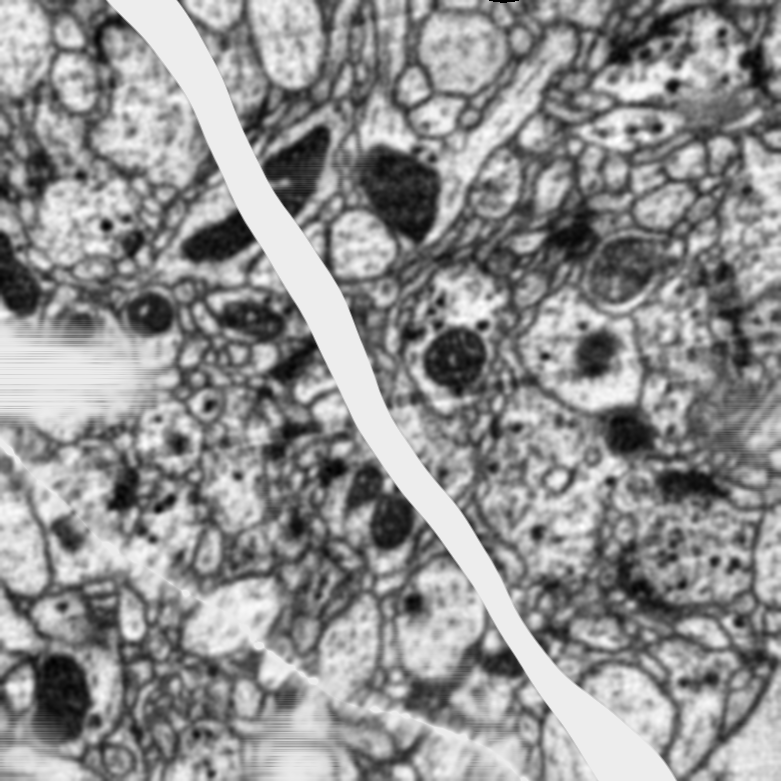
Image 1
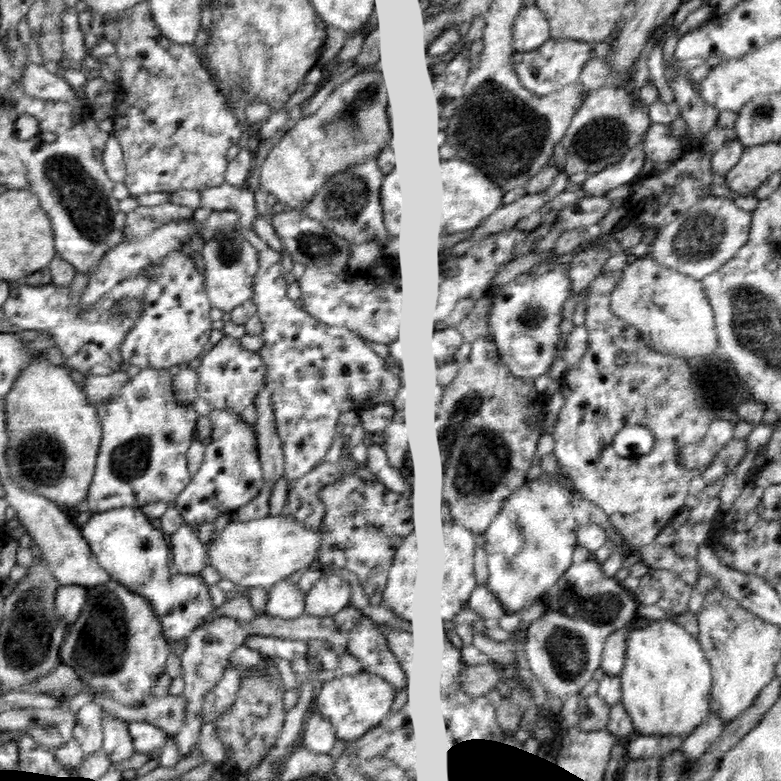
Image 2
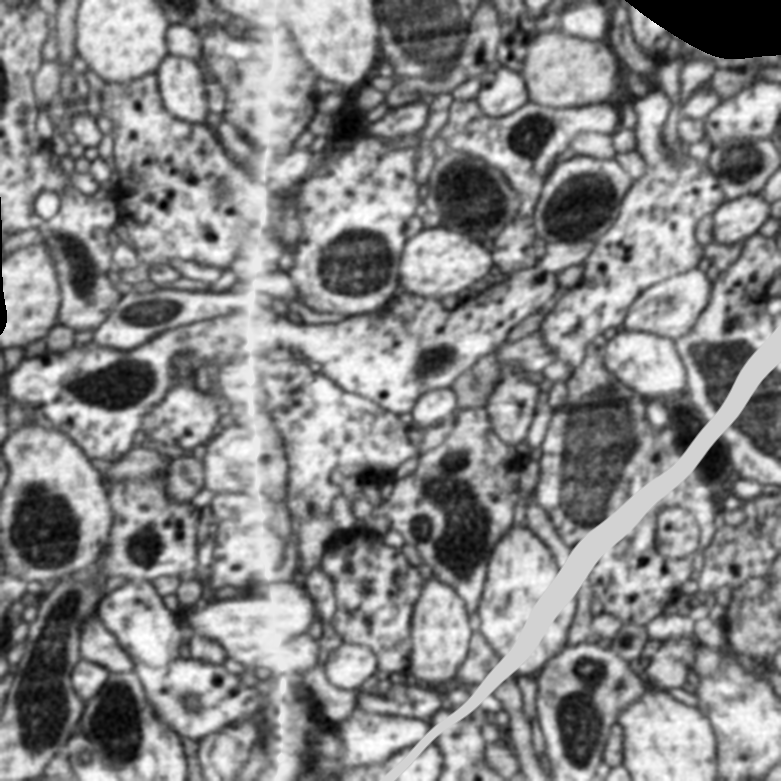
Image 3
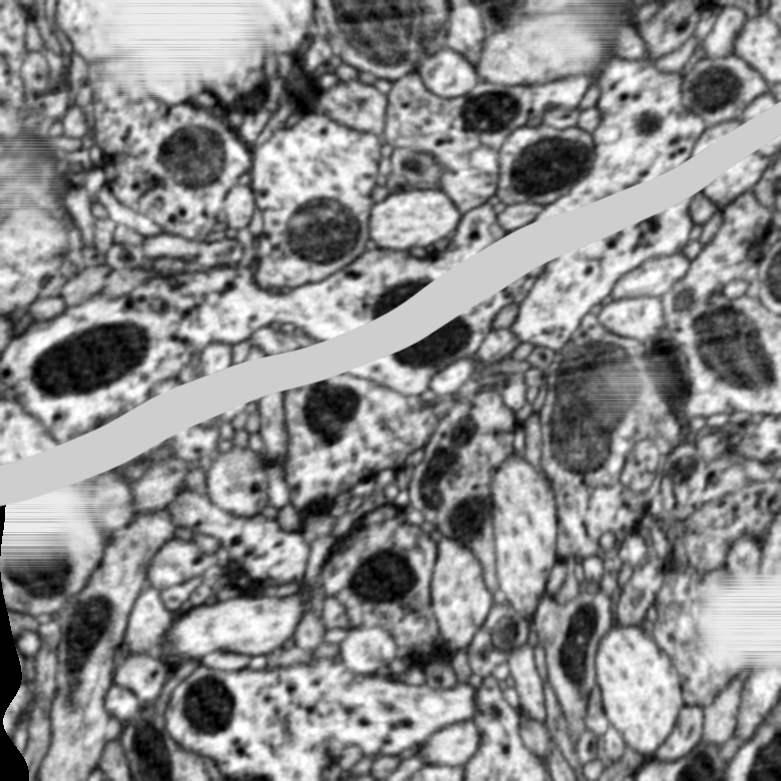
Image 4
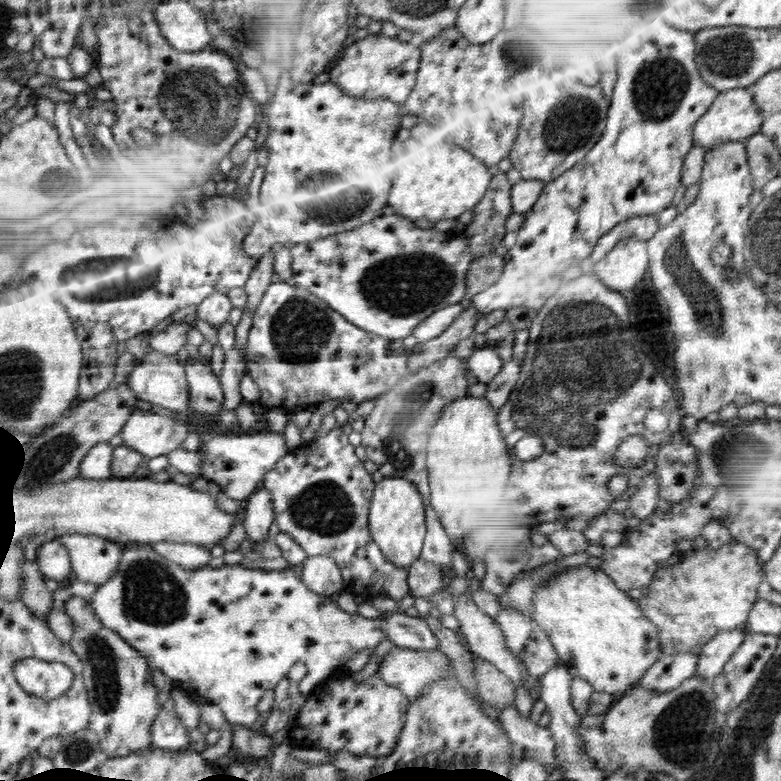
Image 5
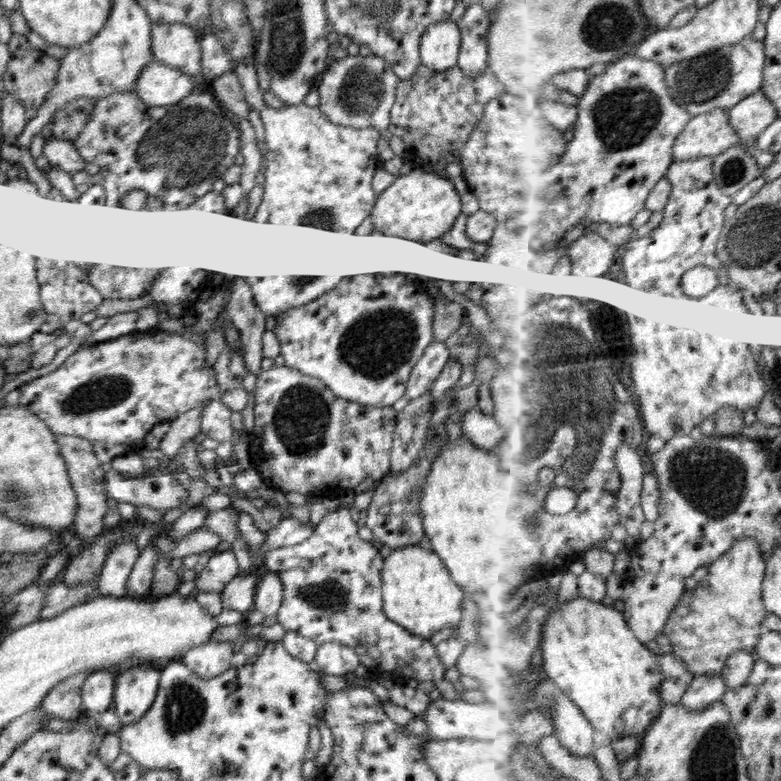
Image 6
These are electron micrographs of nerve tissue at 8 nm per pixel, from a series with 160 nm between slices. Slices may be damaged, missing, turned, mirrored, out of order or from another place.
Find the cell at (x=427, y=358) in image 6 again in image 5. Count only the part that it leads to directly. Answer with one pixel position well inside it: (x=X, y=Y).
(x=439, y=321)

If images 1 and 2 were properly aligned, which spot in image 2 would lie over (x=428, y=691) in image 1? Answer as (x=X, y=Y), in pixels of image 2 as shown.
(x=511, y=634)

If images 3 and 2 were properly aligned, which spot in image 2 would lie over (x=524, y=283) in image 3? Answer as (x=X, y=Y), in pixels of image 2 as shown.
(x=545, y=215)

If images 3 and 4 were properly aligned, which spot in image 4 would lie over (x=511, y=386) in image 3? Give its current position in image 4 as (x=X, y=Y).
(x=513, y=356)

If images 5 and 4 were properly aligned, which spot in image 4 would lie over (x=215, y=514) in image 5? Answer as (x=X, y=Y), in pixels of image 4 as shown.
(x=259, y=618)

